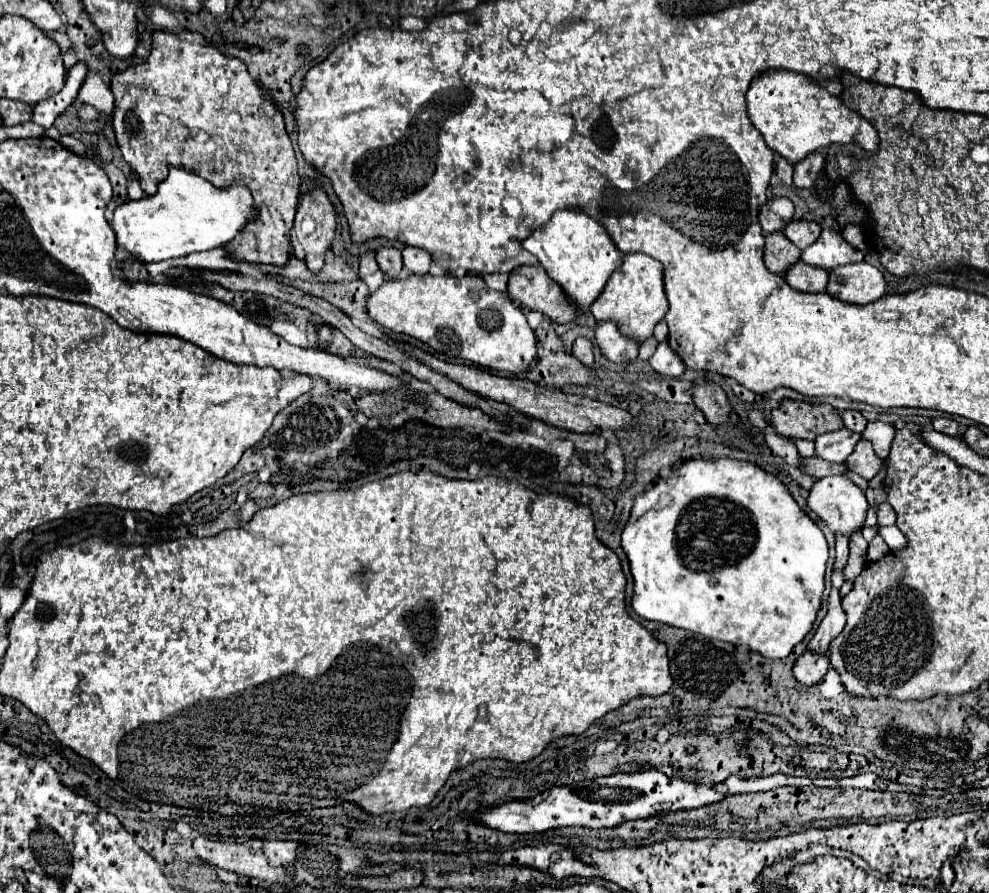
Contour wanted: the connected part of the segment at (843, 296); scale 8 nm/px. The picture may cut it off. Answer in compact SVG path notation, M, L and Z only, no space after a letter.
M867 262L845 264L829 272L827 292L849 304L867 304L885 294L885 278Z

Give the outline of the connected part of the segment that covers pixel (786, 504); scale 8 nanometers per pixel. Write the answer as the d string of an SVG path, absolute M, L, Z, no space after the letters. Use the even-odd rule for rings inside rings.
M691 458L683 460L677 470L675 470L675 484L665 484L663 480L645 490L635 498L631 516L623 528L621 534L621 546L623 552L629 558L631 564L631 574L635 580L633 586L633 598L631 606L637 616L645 620L655 620L663 622L669 626L677 626L683 630L691 630L695 634L703 634L705 638L713 640L723 640L731 644L743 644L749 646L751 650L767 656L767 658L785 658L793 650L795 644L799 644L807 632L811 630L821 600L823 600L823 588L825 588L825 564L827 564L827 540L825 534L821 532L819 524L813 522L795 502L787 486L773 474L765 472L753 462L747 460L733 460L733 458Z

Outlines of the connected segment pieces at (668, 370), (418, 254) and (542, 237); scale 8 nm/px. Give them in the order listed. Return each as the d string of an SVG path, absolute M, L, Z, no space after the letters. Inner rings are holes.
M659 342L655 354L649 358L649 364L655 372L663 374L663 376L671 376L677 378L685 372L685 364L681 362L681 358L669 348L667 342Z
M405 246L403 250L403 266L413 274L427 274L431 266L431 258L427 250L417 250L413 246Z
M557 210L543 230L535 230L523 242L523 248L539 260L545 272L559 286L563 286L565 294L573 298L583 312L589 310L593 300L607 284L609 276L621 266L621 252L617 250L609 232L597 220L579 210Z

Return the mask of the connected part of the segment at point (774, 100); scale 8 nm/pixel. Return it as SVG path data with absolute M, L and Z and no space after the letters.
M767 70L749 86L747 112L755 128L763 134L769 148L777 150L789 162L799 162L815 150L825 150L833 142L859 142L865 150L877 150L877 130L857 112L849 110L841 98L831 96L815 80L797 72Z

